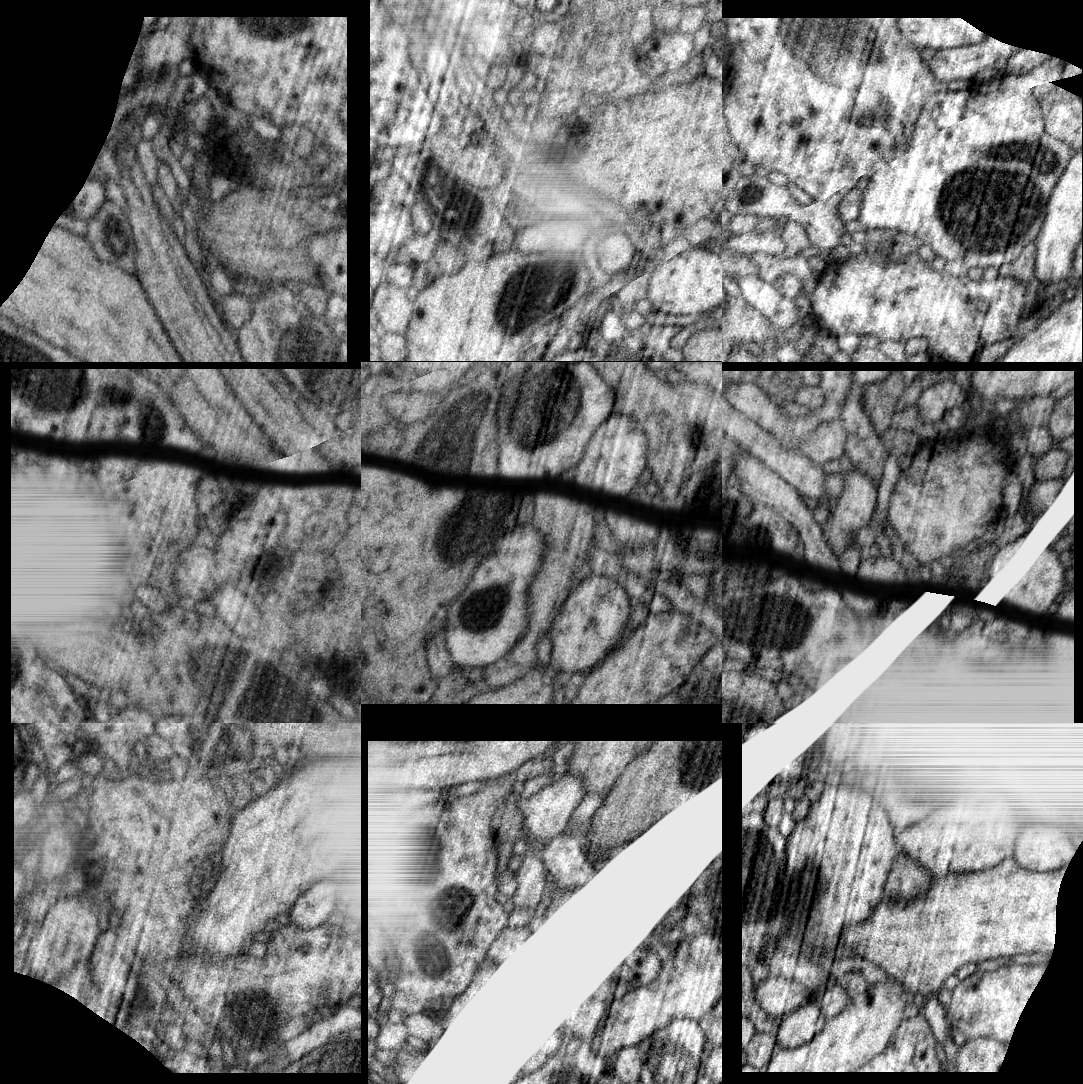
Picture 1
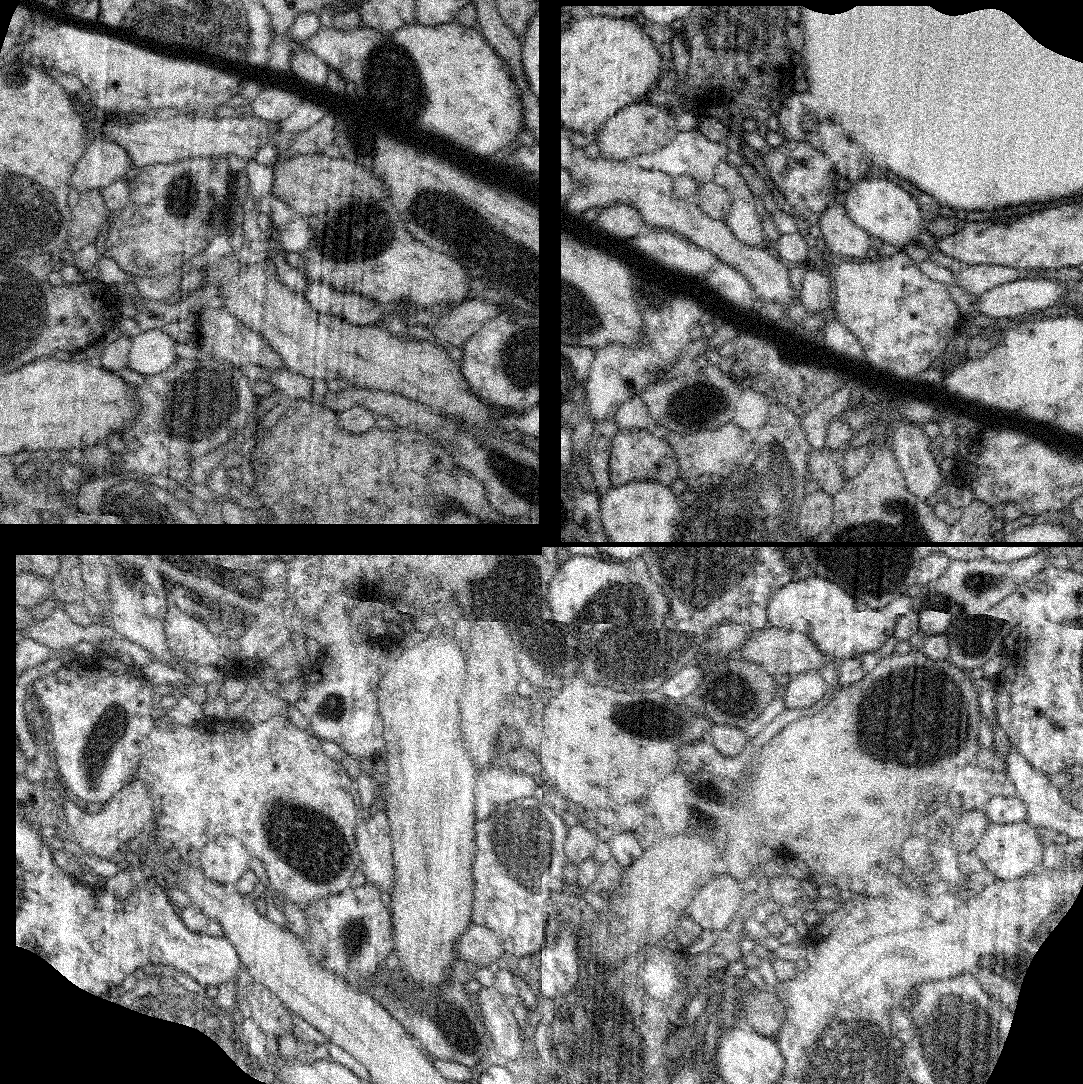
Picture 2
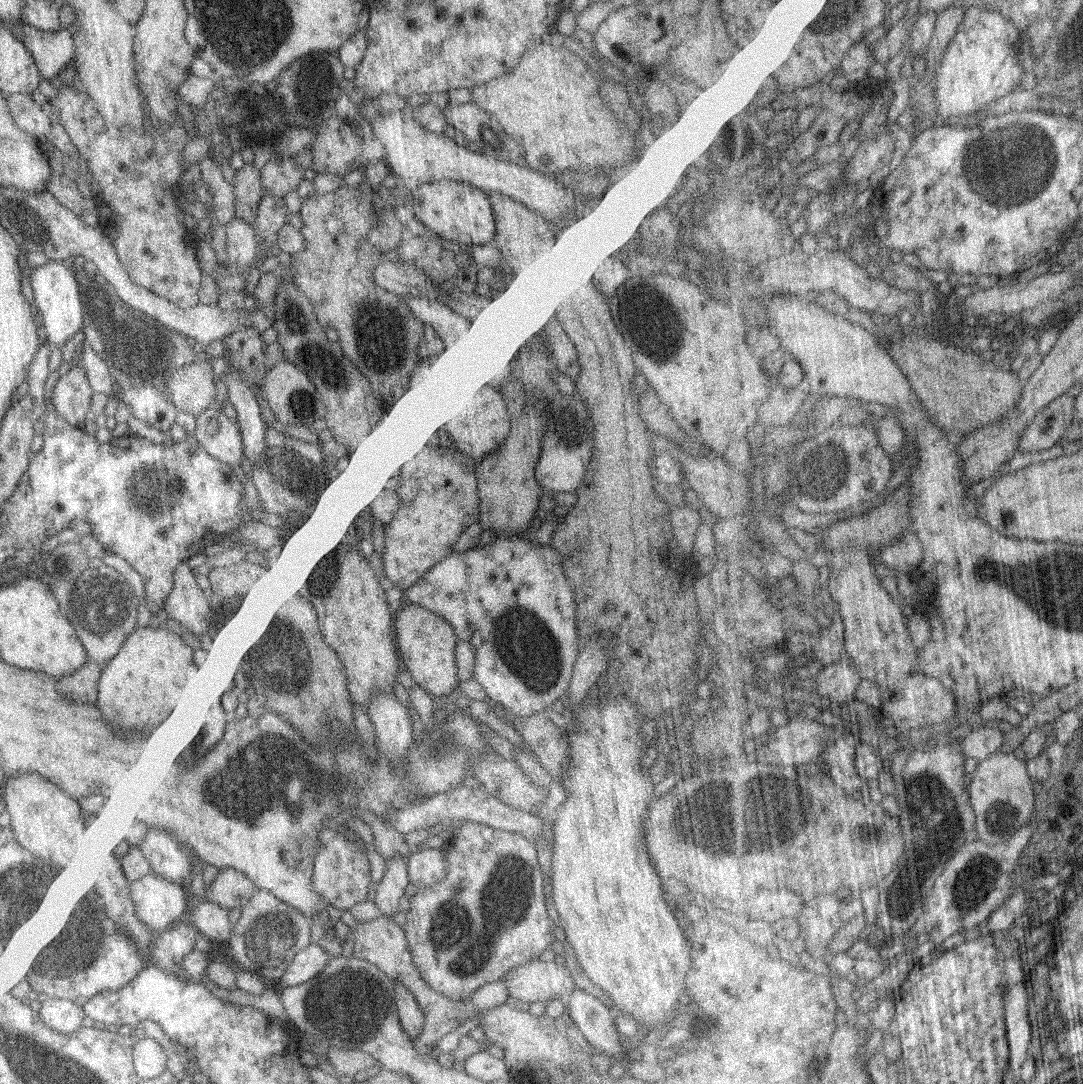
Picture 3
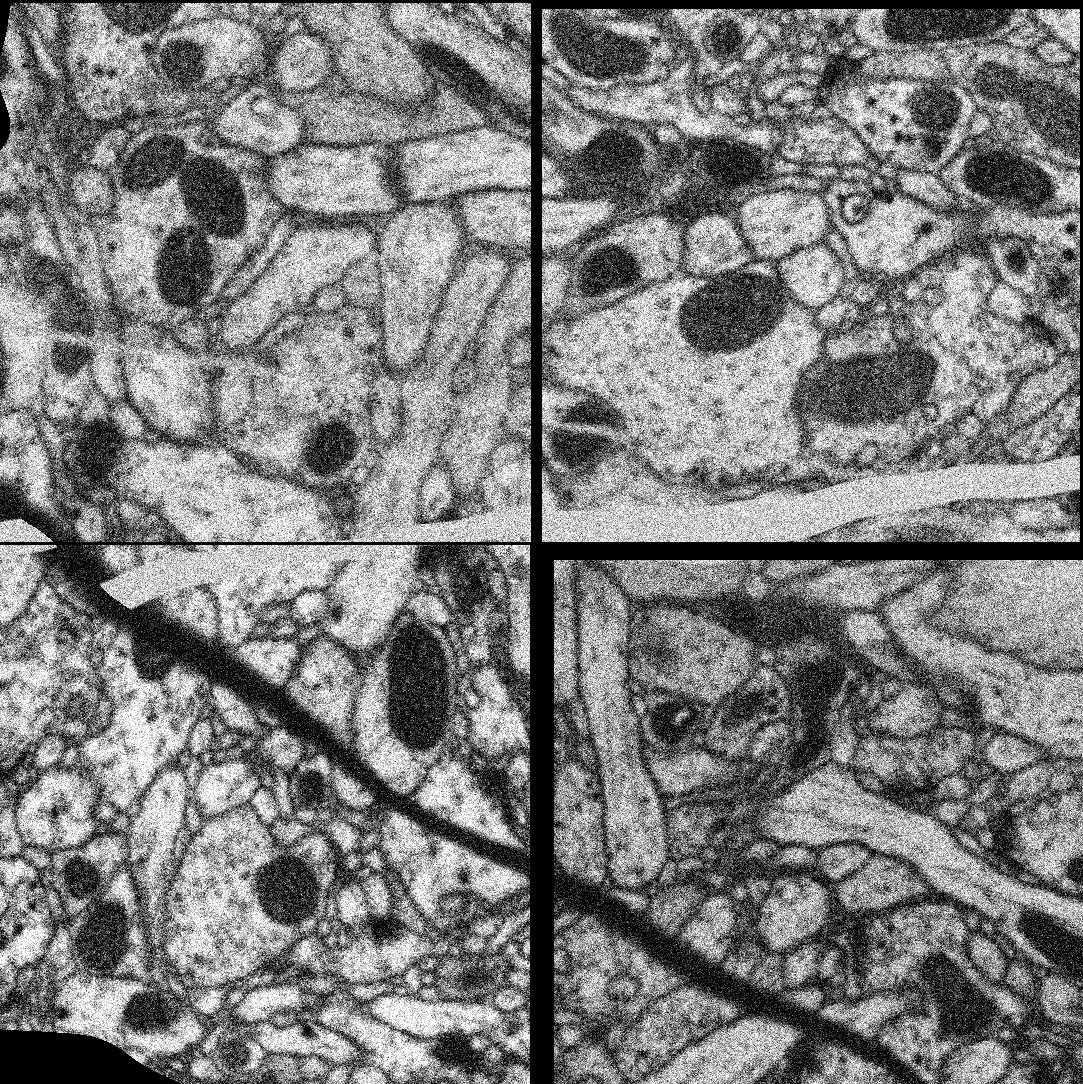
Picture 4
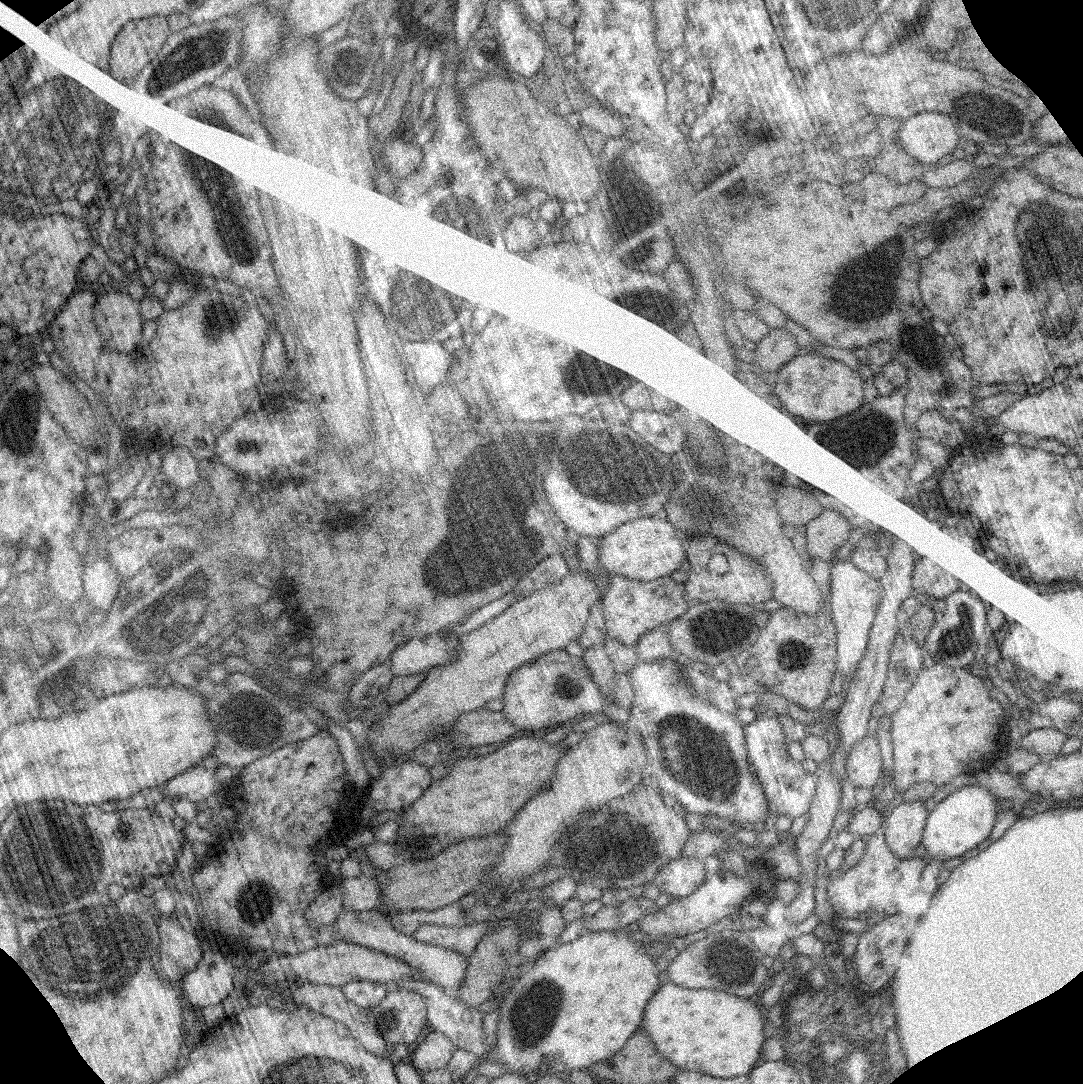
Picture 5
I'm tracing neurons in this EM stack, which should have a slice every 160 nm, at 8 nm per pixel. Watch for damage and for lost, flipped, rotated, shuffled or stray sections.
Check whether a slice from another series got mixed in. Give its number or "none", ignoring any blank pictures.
4

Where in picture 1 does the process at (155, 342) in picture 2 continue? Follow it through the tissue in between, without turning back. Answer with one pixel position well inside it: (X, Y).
(316, 907)

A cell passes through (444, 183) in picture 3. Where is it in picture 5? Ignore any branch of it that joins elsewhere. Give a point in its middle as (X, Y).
(812, 387)

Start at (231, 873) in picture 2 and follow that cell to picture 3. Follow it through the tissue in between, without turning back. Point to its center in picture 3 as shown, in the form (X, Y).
(1002, 792)

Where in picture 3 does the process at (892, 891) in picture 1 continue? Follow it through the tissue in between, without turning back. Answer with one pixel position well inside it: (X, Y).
(80, 686)

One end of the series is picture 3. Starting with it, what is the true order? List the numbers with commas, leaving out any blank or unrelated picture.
3, 1, 5, 2

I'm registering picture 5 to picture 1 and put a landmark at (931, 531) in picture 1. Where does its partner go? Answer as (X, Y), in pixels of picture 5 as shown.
(925, 734)

